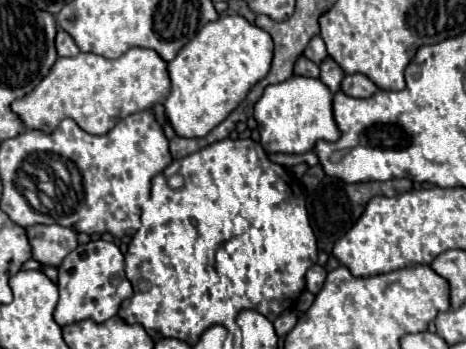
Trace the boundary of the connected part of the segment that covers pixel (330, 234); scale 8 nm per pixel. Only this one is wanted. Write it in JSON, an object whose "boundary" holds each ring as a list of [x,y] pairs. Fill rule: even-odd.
{"boundary":[[[325,177],[315,191],[307,193],[307,213],[309,213],[309,221],[313,227],[313,233],[317,237],[317,245],[321,251],[331,253],[333,243],[347,233],[347,229],[351,229],[351,225],[355,225],[355,221],[361,217],[367,201],[371,201],[371,197],[377,195],[385,195],[385,197],[393,197],[399,193],[405,193],[413,187],[413,183],[409,179],[389,179],[389,181],[365,181],[365,183],[345,183],[341,179],[335,177]]]}

